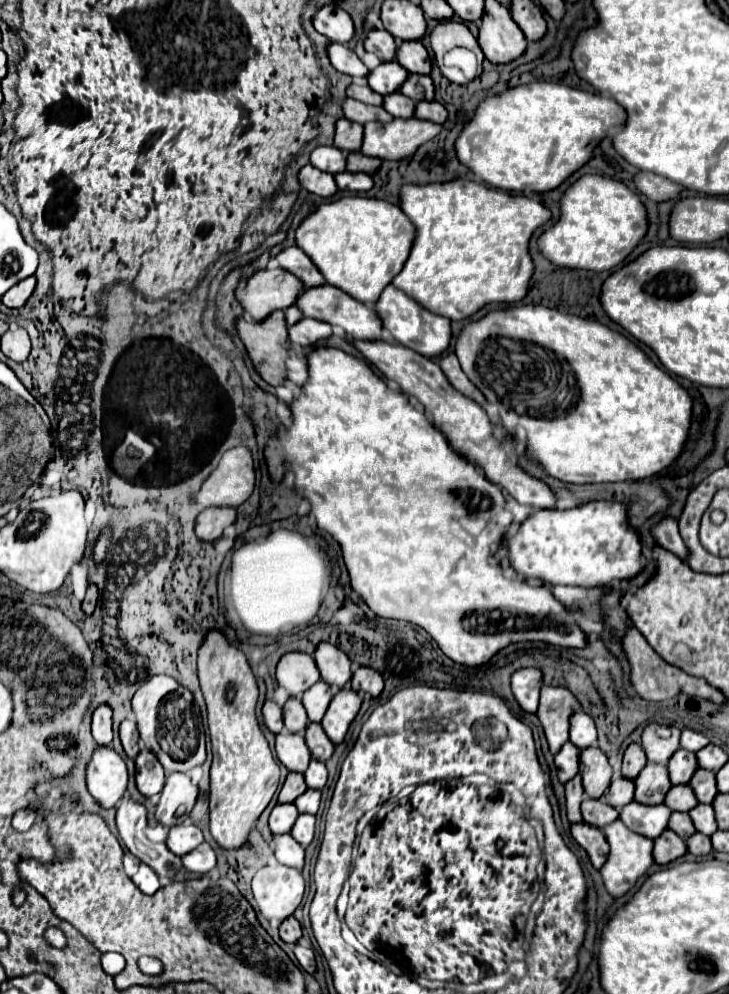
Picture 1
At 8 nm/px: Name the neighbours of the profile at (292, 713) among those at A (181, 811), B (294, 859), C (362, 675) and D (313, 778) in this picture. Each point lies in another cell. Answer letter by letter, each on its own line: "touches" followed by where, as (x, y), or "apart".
A: apart
B: apart
C: apart
D: apart

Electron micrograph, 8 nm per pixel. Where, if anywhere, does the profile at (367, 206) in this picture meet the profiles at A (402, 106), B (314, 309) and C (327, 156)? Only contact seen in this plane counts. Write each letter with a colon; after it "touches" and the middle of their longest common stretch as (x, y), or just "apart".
A: apart
B: touches (350, 295)
C: apart

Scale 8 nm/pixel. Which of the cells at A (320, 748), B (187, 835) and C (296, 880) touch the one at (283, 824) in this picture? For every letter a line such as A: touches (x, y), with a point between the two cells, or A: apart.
A: apart
B: apart
C: apart

